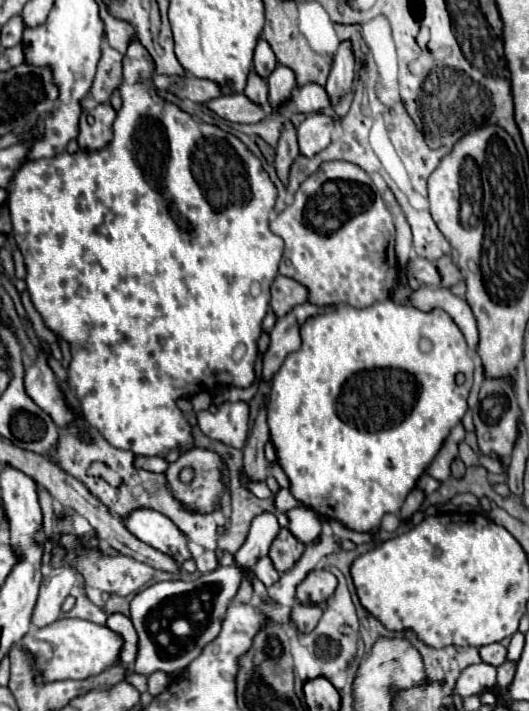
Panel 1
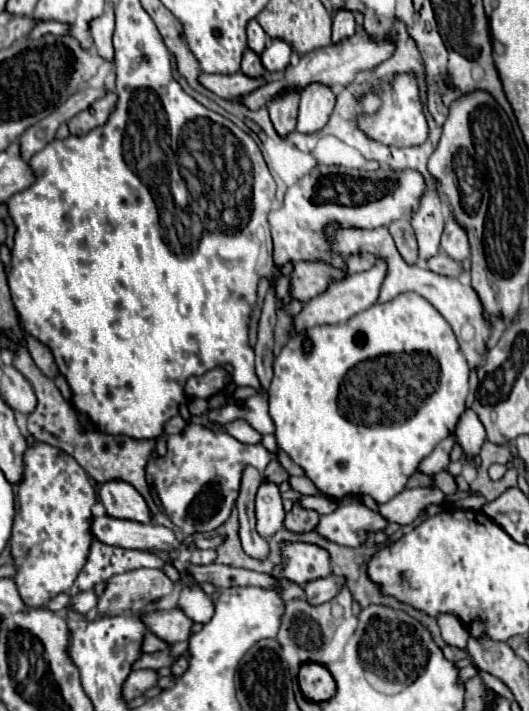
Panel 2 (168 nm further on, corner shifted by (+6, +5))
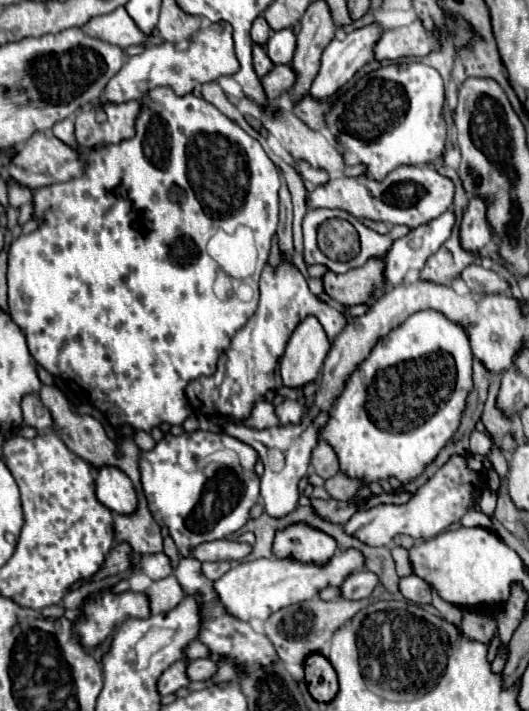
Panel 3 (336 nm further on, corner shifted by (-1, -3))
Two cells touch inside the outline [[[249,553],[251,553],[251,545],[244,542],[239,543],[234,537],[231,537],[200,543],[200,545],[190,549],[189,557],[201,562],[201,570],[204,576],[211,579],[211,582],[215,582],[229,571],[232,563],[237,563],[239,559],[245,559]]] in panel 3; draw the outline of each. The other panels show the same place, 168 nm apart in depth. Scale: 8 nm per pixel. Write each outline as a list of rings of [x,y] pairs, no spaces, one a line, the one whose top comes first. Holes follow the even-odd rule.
[[[234,537],[200,543],[189,552],[191,559],[199,562],[231,562],[237,563],[251,553],[251,545],[237,541]]]
[[[201,562],[201,570],[211,582],[218,581],[231,568],[231,562]]]

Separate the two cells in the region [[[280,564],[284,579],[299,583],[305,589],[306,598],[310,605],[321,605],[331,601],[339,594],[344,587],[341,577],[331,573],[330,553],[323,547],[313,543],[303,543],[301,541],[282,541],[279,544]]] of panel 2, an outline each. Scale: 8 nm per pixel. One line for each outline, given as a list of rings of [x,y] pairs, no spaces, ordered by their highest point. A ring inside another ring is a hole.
[[[284,540],[279,544],[279,551],[284,579],[294,581],[303,586],[308,581],[328,577],[331,574],[330,553],[323,549],[323,547],[319,547],[319,545]]]
[[[331,573],[328,577],[308,581],[303,585],[306,593],[305,600],[314,606],[331,601],[344,587],[344,582],[341,580],[341,577],[337,577],[337,575]]]

